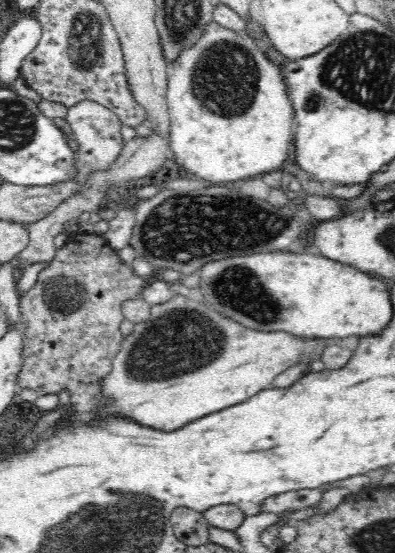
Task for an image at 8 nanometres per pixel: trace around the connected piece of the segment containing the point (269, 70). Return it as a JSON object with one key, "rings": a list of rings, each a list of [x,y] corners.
{"rings":[[[212,22],[206,27],[206,32],[204,32],[203,36],[200,36],[200,40],[180,52],[180,56],[175,61],[172,61],[169,66],[170,73],[166,92],[166,107],[168,107],[168,118],[170,121],[168,143],[174,152],[174,156],[176,156],[176,162],[182,168],[186,168],[188,172],[192,172],[192,174],[200,176],[204,180],[210,180],[210,182],[236,182],[236,180],[242,180],[242,178],[251,180],[256,174],[264,175],[266,172],[280,169],[280,166],[286,162],[286,158],[290,154],[290,148],[292,148],[292,118],[294,118],[294,108],[292,108],[290,98],[286,96],[286,86],[284,86],[284,80],[282,80],[280,68],[270,58],[264,56],[264,52],[254,44],[254,40],[250,36],[245,33],[226,30],[226,28],[222,28],[218,23]]]}

